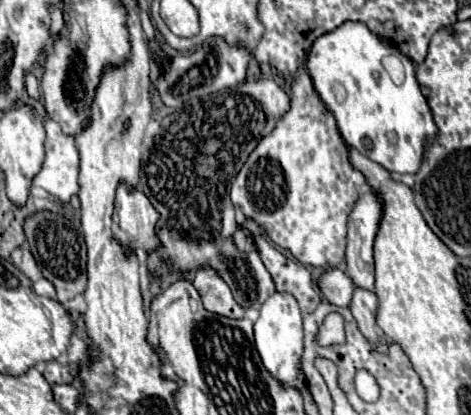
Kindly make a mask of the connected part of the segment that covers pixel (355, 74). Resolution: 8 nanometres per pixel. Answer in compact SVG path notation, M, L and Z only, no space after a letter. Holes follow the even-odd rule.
M345 21L313 41L307 51L305 69L321 101L335 115L339 133L349 147L355 147L361 155L383 165L387 171L415 173L419 169L425 141L437 135L437 125L427 99L421 95L416 66L409 57L369 31L365 23ZM385 55L399 55L405 74L401 85L395 85L383 69L381 57ZM337 87L343 89L343 97L337 95ZM389 133L395 135L393 145L389 143Z

